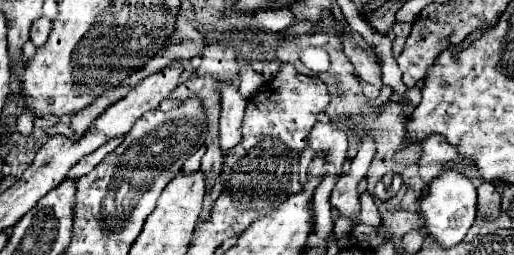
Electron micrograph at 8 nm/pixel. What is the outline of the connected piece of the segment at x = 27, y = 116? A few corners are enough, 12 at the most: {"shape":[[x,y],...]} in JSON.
{"shape":[[24,108],[18,116],[18,132],[24,136],[32,132],[34,114]]}

